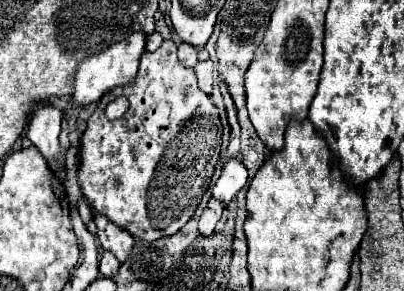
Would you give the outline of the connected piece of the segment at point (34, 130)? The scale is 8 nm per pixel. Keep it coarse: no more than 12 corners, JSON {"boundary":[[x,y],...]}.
{"boundary":[[38,103],[26,137],[56,169],[62,111]]}

